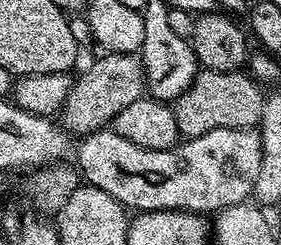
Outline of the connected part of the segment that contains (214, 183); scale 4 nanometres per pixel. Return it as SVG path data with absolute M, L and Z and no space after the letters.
M245 127L244 129L212 129L212 133L204 133L195 139L186 139L179 142L176 147L165 147L157 151L156 149L144 149L144 145L136 145L132 141L128 141L128 137L120 137L112 129L103 129L94 131L90 135L81 136L77 140L78 143L78 163L77 170L80 172L81 178L85 180L89 186L104 189L104 193L108 193L112 197L116 197L116 201L121 203L123 207L134 213L144 211L193 211L195 213L217 213L224 210L225 207L234 207L237 203L247 202L252 196L254 182L257 174L260 173L261 165L261 137L257 130Z

